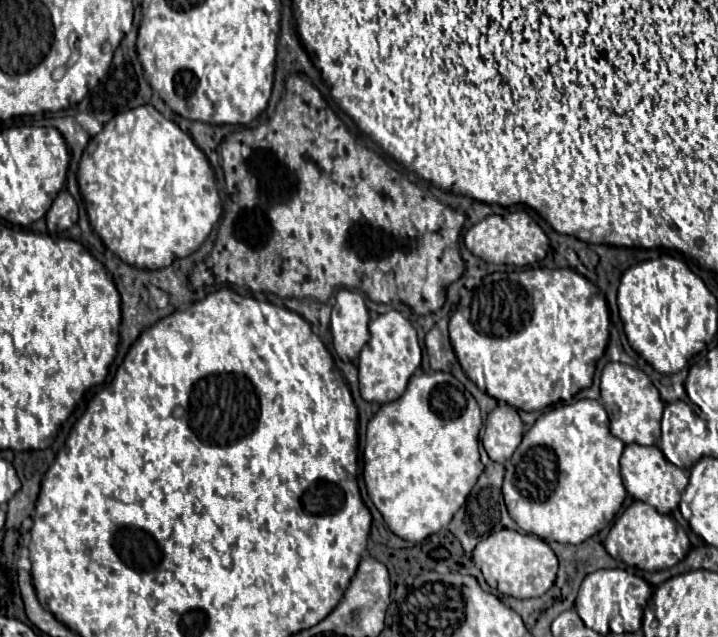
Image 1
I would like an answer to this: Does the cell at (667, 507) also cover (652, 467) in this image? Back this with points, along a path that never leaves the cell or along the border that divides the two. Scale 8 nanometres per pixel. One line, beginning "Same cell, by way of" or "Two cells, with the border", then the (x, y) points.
Same cell, by way of (662, 502), (664, 487), (660, 481)

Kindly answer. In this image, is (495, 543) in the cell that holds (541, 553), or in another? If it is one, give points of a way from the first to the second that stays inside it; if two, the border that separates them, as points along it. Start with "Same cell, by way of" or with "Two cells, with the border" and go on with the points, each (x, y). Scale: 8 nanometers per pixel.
Same cell, by way of (519, 548)

